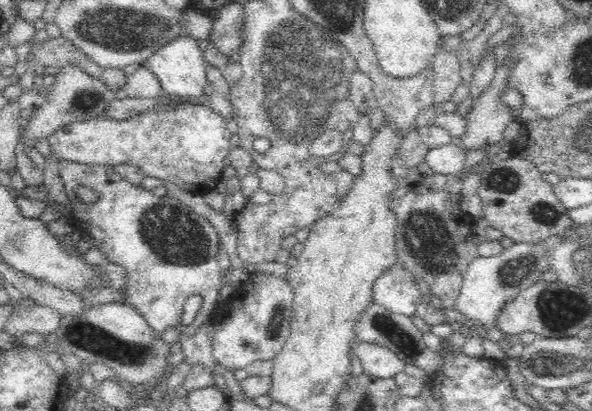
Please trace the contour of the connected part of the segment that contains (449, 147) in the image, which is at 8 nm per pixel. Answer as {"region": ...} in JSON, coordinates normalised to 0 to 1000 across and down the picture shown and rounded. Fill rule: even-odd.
{"region":[[[760,348],[725,363],[718,380],[718,394],[736,423],[760,428],[785,409],[789,380],[775,350]]]}

